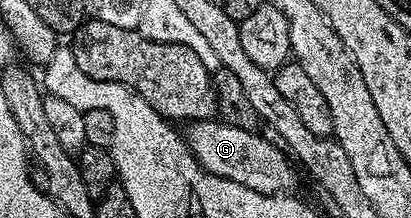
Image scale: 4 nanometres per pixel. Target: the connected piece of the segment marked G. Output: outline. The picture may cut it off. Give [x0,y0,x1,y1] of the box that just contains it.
[186,119,296,195]

